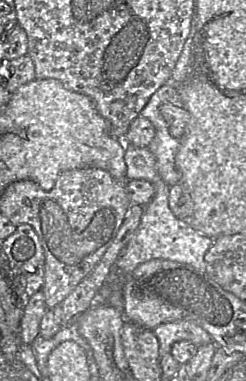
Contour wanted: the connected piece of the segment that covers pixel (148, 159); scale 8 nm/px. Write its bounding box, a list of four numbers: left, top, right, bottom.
[124,144,160,181]

